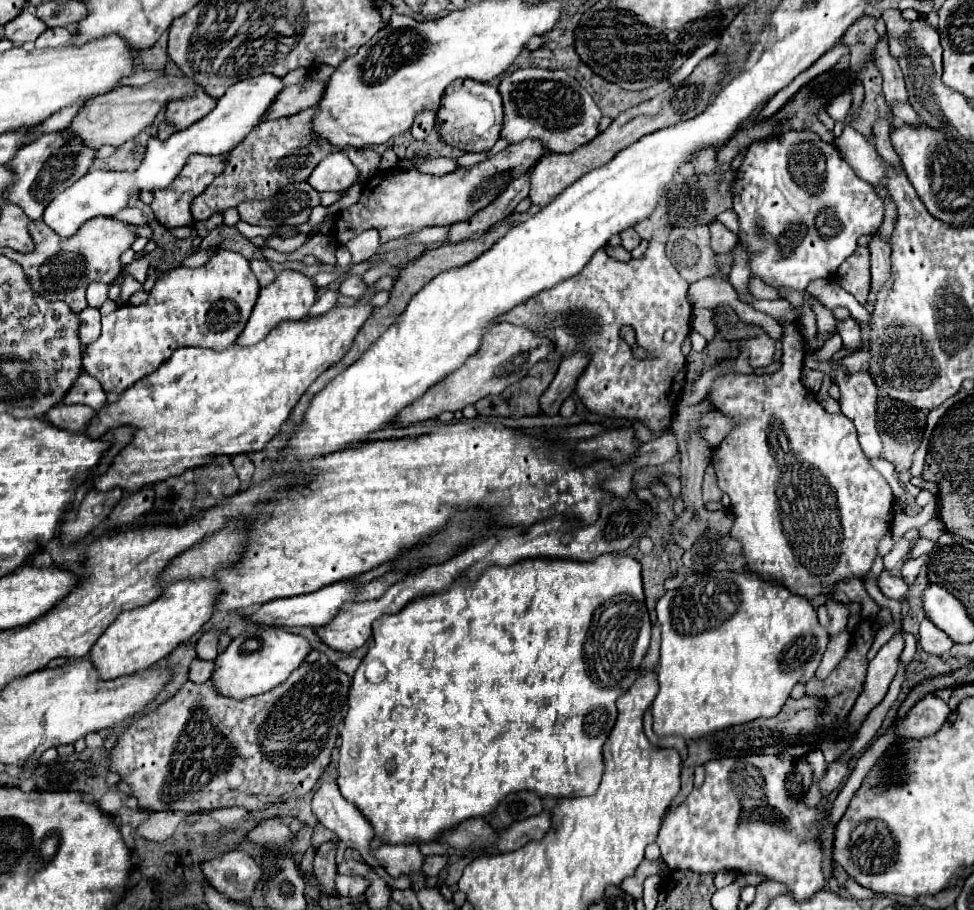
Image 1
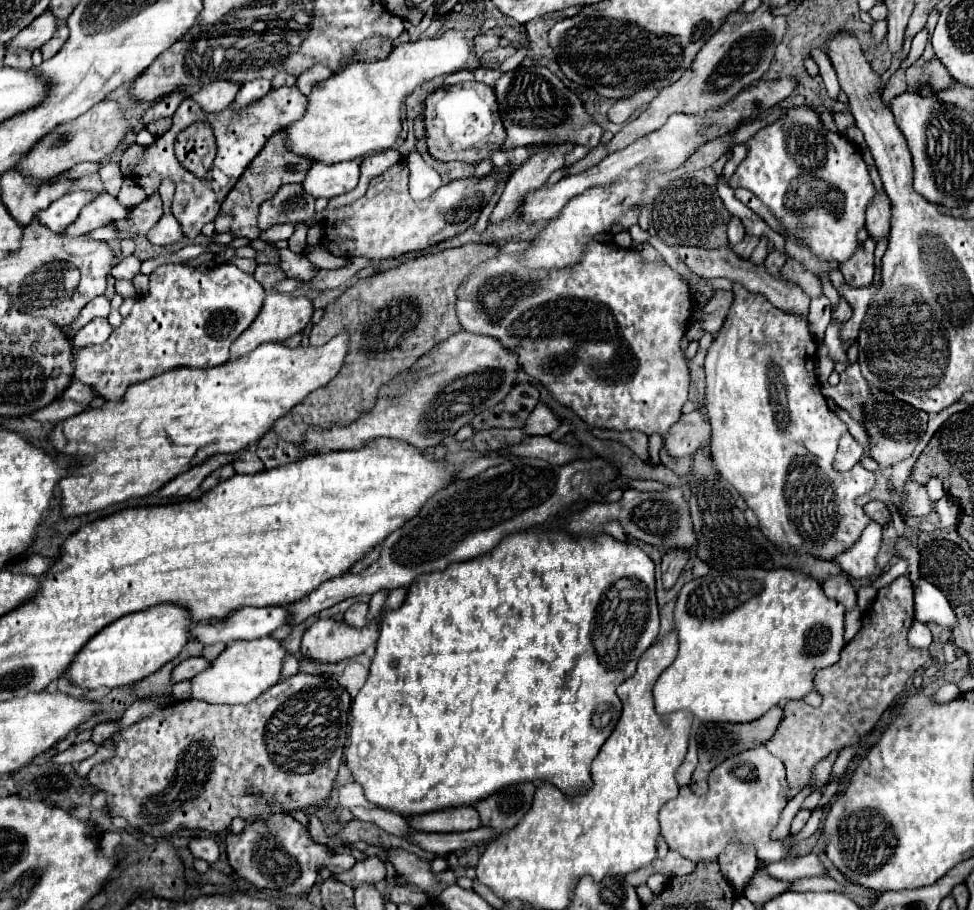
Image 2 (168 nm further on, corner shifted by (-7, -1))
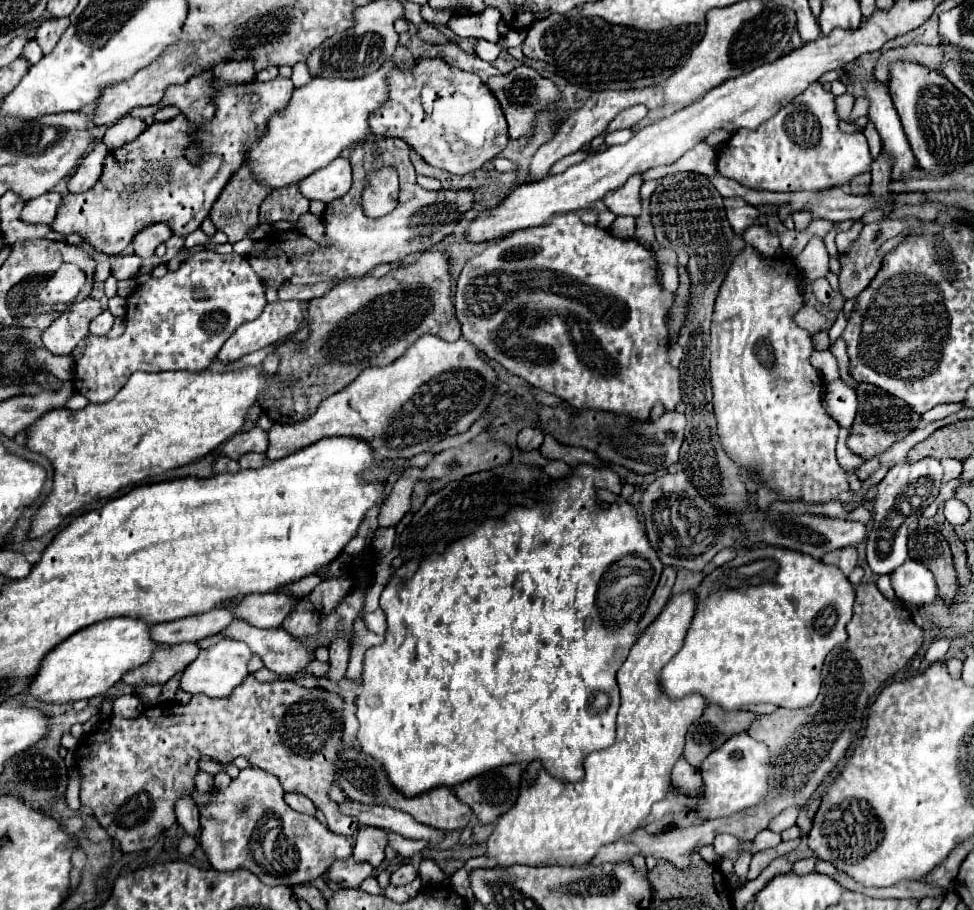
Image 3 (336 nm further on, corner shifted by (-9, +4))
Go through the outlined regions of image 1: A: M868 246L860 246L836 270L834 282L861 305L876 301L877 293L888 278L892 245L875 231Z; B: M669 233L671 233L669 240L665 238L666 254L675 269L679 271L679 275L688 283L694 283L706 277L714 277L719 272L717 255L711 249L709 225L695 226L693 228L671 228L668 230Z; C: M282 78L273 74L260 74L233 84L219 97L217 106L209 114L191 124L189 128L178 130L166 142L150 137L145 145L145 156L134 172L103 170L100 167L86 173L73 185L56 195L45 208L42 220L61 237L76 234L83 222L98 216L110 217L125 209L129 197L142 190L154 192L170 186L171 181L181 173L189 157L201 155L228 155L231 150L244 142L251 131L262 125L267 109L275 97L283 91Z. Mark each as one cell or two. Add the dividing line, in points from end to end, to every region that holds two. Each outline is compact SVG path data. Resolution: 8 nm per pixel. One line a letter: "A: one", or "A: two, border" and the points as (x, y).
A: two, border (868, 246), (870, 281), (867, 298), (869, 300)
B: one
C: one

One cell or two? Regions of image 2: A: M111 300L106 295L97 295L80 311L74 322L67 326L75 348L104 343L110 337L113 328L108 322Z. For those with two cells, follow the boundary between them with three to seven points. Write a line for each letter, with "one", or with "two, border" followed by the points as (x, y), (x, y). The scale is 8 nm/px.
A: two, border (107, 318), (103, 316), (92, 318), (73, 335), (73, 338)

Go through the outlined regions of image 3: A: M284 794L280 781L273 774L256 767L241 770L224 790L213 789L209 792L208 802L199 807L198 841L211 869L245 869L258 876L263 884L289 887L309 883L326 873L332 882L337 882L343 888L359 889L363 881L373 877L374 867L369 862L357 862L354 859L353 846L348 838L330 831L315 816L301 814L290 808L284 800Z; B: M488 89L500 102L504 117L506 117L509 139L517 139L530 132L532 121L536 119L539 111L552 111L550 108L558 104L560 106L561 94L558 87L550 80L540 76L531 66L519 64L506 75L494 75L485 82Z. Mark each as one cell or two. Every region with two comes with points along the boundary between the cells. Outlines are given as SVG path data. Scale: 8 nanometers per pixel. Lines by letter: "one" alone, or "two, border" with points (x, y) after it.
A: two, border (352, 856), (337, 858), (325, 872)
B: one

